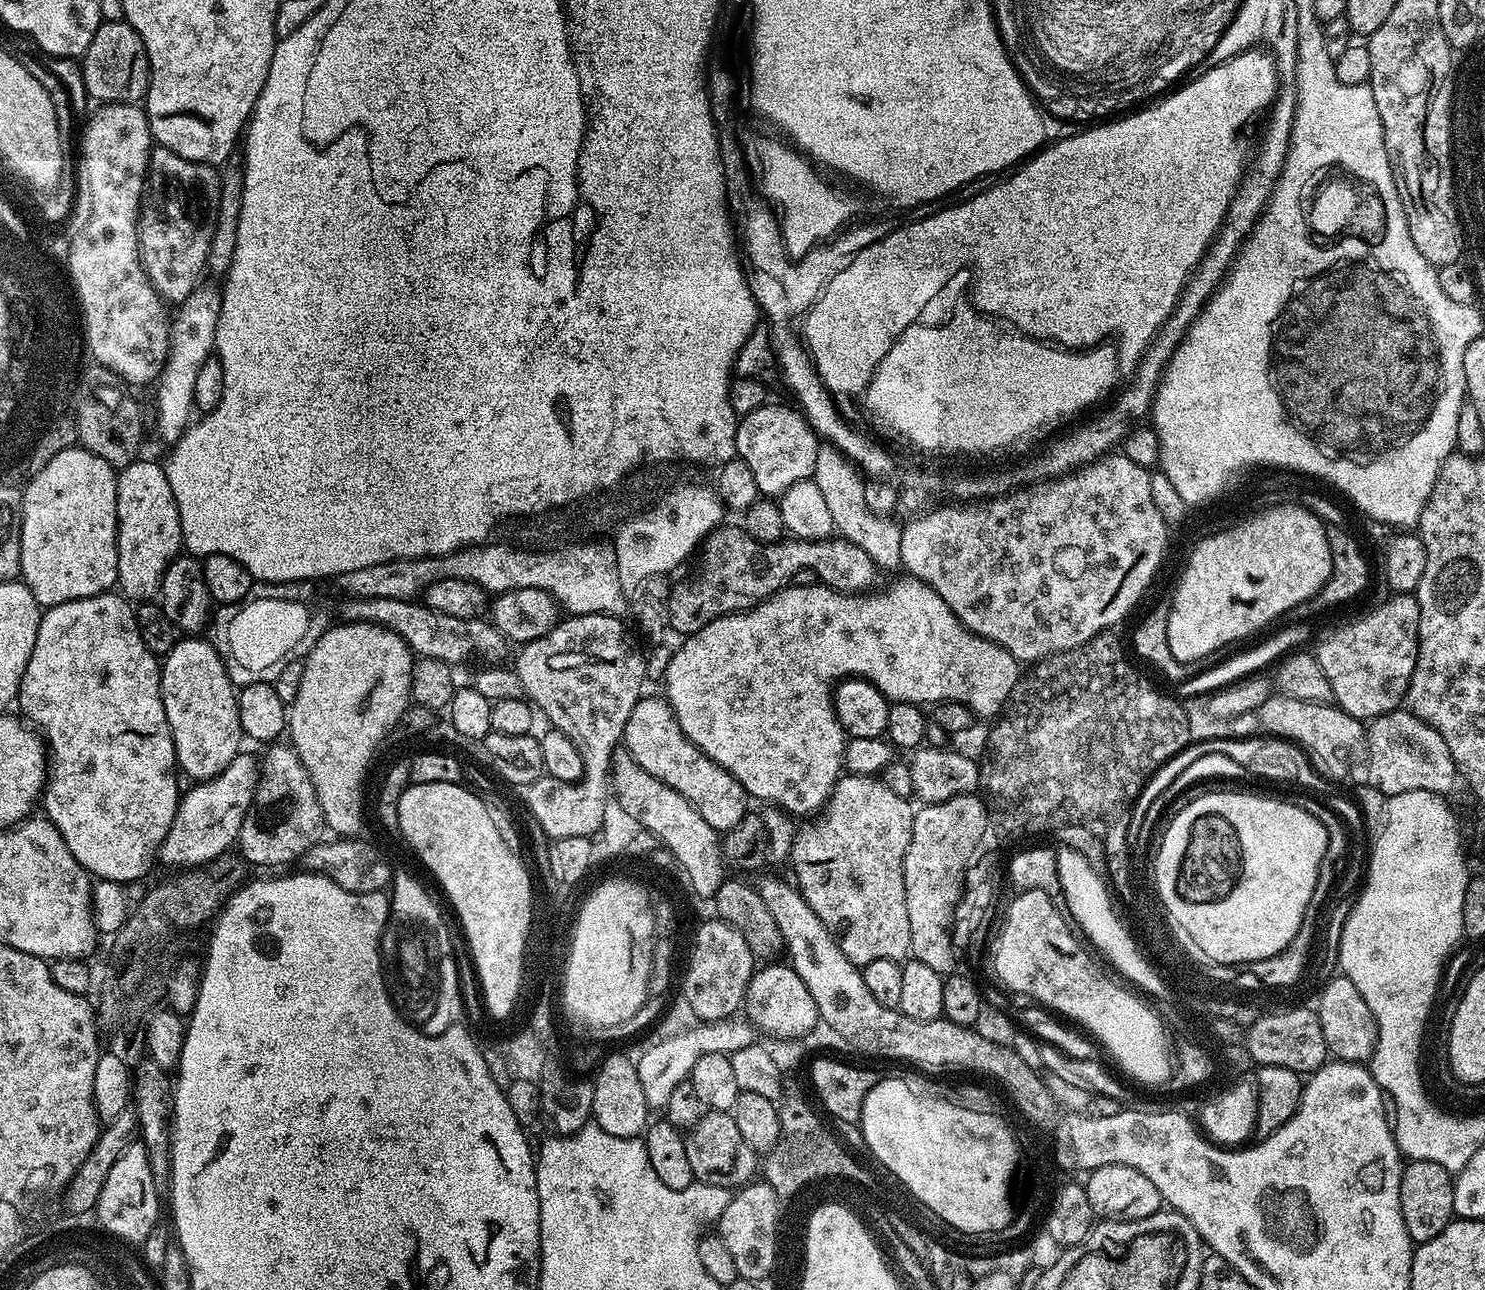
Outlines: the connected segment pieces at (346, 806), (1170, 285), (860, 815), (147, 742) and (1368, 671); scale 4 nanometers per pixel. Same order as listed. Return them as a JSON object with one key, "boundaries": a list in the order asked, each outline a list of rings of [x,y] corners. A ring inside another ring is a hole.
{"boundaries":[[[[336,622],[333,628],[328,628],[316,640],[316,645],[312,649],[307,649],[303,657],[301,670],[301,681],[298,682],[298,694],[288,708],[288,727],[286,736],[291,747],[296,750],[296,757],[306,766],[306,774],[310,774],[310,782],[314,782],[314,794],[318,794],[318,806],[324,815],[324,823],[329,833],[340,838],[352,838],[357,835],[360,823],[364,820],[364,775],[368,772],[368,763],[372,760],[372,755],[376,752],[376,747],[380,743],[389,739],[389,733],[403,718],[405,712],[410,707],[410,697],[412,694],[412,669],[414,667],[414,653],[408,647],[406,641],[397,632],[391,632],[389,628],[383,628],[377,624],[349,624],[347,622]]],[[[1249,50],[1239,52],[1234,58],[1230,58],[1221,64],[1213,64],[1205,67],[1205,72],[1197,80],[1189,82],[1185,88],[1177,92],[1169,91],[1163,98],[1157,99],[1153,108],[1144,108],[1133,116],[1124,116],[1121,120],[1109,119],[1100,122],[1097,128],[1088,128],[1085,132],[1076,132],[1057,144],[1049,143],[1041,147],[1031,158],[1025,159],[1010,174],[1010,188],[1004,188],[1004,204],[988,204],[984,208],[972,206],[972,210],[958,210],[958,202],[952,202],[943,210],[942,216],[936,212],[932,219],[916,220],[913,224],[904,224],[901,228],[889,231],[882,237],[879,247],[869,248],[852,264],[852,268],[838,270],[828,280],[828,283],[819,289],[816,301],[812,303],[806,315],[803,317],[802,340],[812,358],[812,365],[822,378],[824,387],[832,393],[833,397],[856,396],[863,397],[868,390],[868,384],[874,378],[874,370],[882,358],[890,350],[892,343],[899,338],[908,328],[921,319],[925,311],[920,306],[920,300],[892,300],[888,292],[904,292],[904,288],[928,288],[936,296],[936,288],[940,287],[945,277],[959,273],[965,266],[964,260],[976,264],[974,272],[978,276],[978,294],[974,298],[975,311],[988,318],[997,321],[1005,320],[1013,324],[1017,333],[1031,336],[1032,339],[1041,342],[1051,342],[1065,350],[1087,350],[1097,347],[1107,336],[1117,336],[1116,356],[1121,360],[1120,366],[1128,373],[1136,371],[1136,365],[1140,362],[1140,355],[1148,349],[1149,342],[1156,337],[1157,330],[1162,322],[1174,310],[1174,306],[1180,297],[1180,291],[1184,289],[1184,283],[1188,281],[1190,273],[1195,272],[1202,254],[1208,248],[1208,244],[1216,236],[1220,229],[1220,223],[1230,204],[1230,198],[1236,193],[1240,184],[1240,178],[1244,175],[1246,156],[1244,160],[1244,148],[1236,135],[1244,128],[1247,120],[1252,120],[1256,112],[1263,113],[1276,99],[1276,65],[1269,53],[1264,50]],[[892,276],[900,276],[900,284],[892,280]]],[[[844,774],[836,781],[823,808],[809,819],[812,821],[809,824],[801,823],[796,829],[796,837],[792,843],[790,857],[792,872],[796,875],[794,883],[806,898],[810,910],[814,910],[814,914],[818,914],[818,918],[822,918],[822,926],[826,926],[826,930],[836,939],[842,954],[846,954],[848,961],[857,966],[878,962],[878,958],[900,962],[912,951],[910,946],[910,917],[906,914],[906,882],[904,881],[904,859],[906,858],[906,850],[910,846],[912,817],[914,815],[913,805],[910,806],[908,803],[909,801],[905,797],[894,794],[876,776],[850,776]]],[[[106,591],[90,598],[62,602],[55,604],[41,615],[38,638],[34,642],[34,654],[30,654],[30,662],[26,662],[26,670],[22,674],[18,705],[20,704],[21,710],[25,712],[23,715],[33,725],[40,724],[39,731],[50,753],[48,779],[42,793],[43,815],[56,827],[58,834],[62,834],[66,846],[70,846],[70,854],[74,854],[74,858],[88,873],[100,880],[112,880],[124,886],[127,885],[127,880],[142,879],[151,870],[152,863],[157,863],[160,847],[167,836],[167,831],[170,830],[171,823],[174,822],[177,803],[182,792],[181,789],[176,789],[176,776],[178,777],[176,751],[166,710],[162,706],[160,697],[161,661],[146,646],[146,642],[142,642],[133,605],[123,595],[112,595],[111,591]]],[[[1415,595],[1389,597],[1353,624],[1330,633],[1314,648],[1322,671],[1330,678],[1335,703],[1361,722],[1371,722],[1405,703],[1418,658],[1419,606]]]]}

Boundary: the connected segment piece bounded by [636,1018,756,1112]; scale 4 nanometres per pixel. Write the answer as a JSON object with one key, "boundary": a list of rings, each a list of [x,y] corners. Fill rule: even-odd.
{"boundary":[[[729,1018],[711,1024],[703,1024],[697,1031],[684,1031],[682,1032],[682,1038],[670,1040],[662,1046],[654,1048],[644,1058],[644,1062],[639,1064],[636,1069],[638,1070],[638,1078],[641,1079],[646,1104],[651,1111],[656,1112],[656,1110],[665,1109],[677,1084],[691,1075],[694,1063],[697,1062],[700,1056],[705,1056],[707,1053],[722,1053],[730,1056],[738,1049],[755,1043],[755,1027],[745,1019],[738,1019]]]}

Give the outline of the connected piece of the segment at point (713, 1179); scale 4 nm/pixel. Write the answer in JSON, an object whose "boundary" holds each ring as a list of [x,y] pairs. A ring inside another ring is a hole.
{"boundary":[[[705,1111],[699,1121],[689,1128],[685,1140],[686,1155],[689,1156],[692,1177],[695,1181],[731,1189],[746,1184],[753,1177],[751,1175],[756,1168],[757,1153],[747,1146],[731,1113]]]}

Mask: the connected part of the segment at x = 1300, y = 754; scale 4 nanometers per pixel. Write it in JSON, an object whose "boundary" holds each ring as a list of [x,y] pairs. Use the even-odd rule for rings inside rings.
{"boundary":[[[1255,735],[1248,736],[1245,740],[1204,740],[1201,744],[1199,742],[1189,744],[1181,752],[1174,754],[1174,758],[1170,758],[1150,777],[1145,786],[1148,792],[1142,789],[1140,793],[1144,796],[1157,797],[1161,793],[1161,789],[1170,782],[1174,782],[1188,766],[1193,765],[1198,758],[1203,758],[1206,754],[1228,755],[1235,762],[1240,763],[1248,774],[1260,776],[1261,781],[1264,782],[1268,782],[1272,776],[1300,776],[1299,780],[1312,780],[1312,761],[1299,744],[1295,744],[1291,740],[1281,740],[1278,736]]]}

